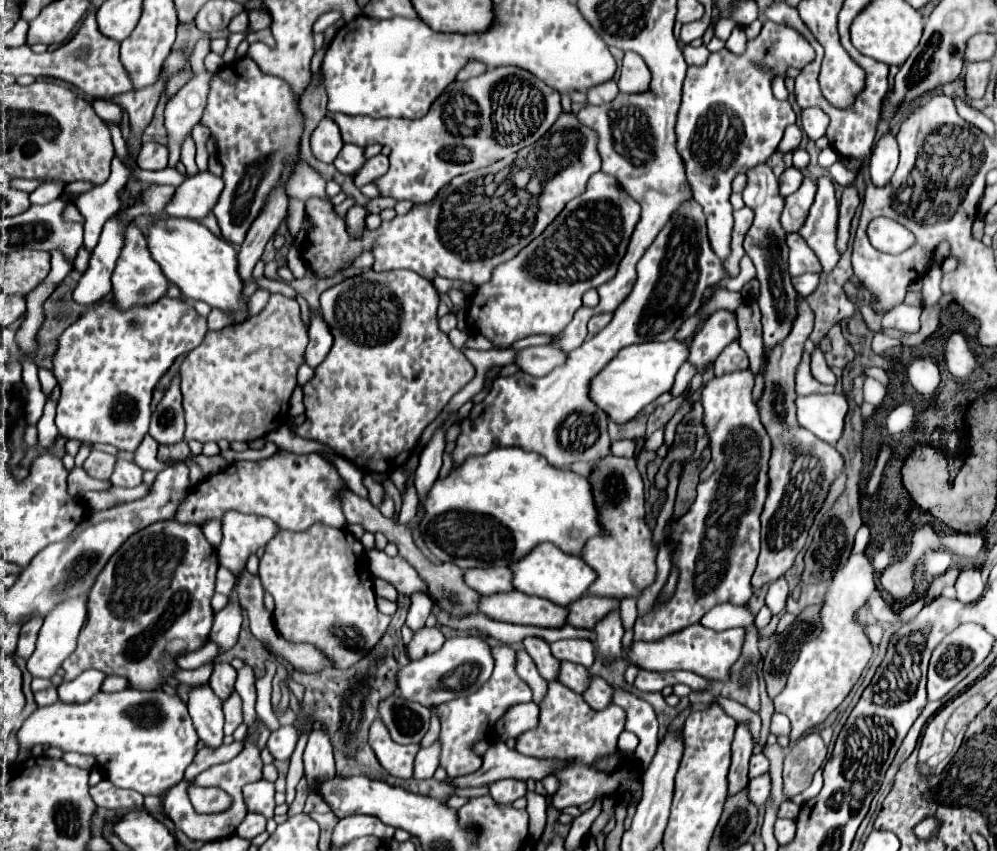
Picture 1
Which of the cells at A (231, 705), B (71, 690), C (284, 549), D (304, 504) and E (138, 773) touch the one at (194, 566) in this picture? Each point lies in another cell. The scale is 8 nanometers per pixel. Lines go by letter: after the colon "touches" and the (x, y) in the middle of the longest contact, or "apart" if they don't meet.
A: apart
B: touches (84, 671)
C: apart
D: touches (185, 522)
E: touches (143, 691)

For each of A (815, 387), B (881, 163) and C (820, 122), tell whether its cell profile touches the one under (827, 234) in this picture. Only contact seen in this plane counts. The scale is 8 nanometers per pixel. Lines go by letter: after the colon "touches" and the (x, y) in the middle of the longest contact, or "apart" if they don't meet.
A: apart
B: apart
C: apart

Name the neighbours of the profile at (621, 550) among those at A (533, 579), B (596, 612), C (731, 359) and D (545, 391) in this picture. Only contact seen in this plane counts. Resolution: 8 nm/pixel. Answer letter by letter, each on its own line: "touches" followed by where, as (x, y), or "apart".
A: touches (593, 569)
B: touches (603, 596)
C: apart
D: touches (603, 458)

